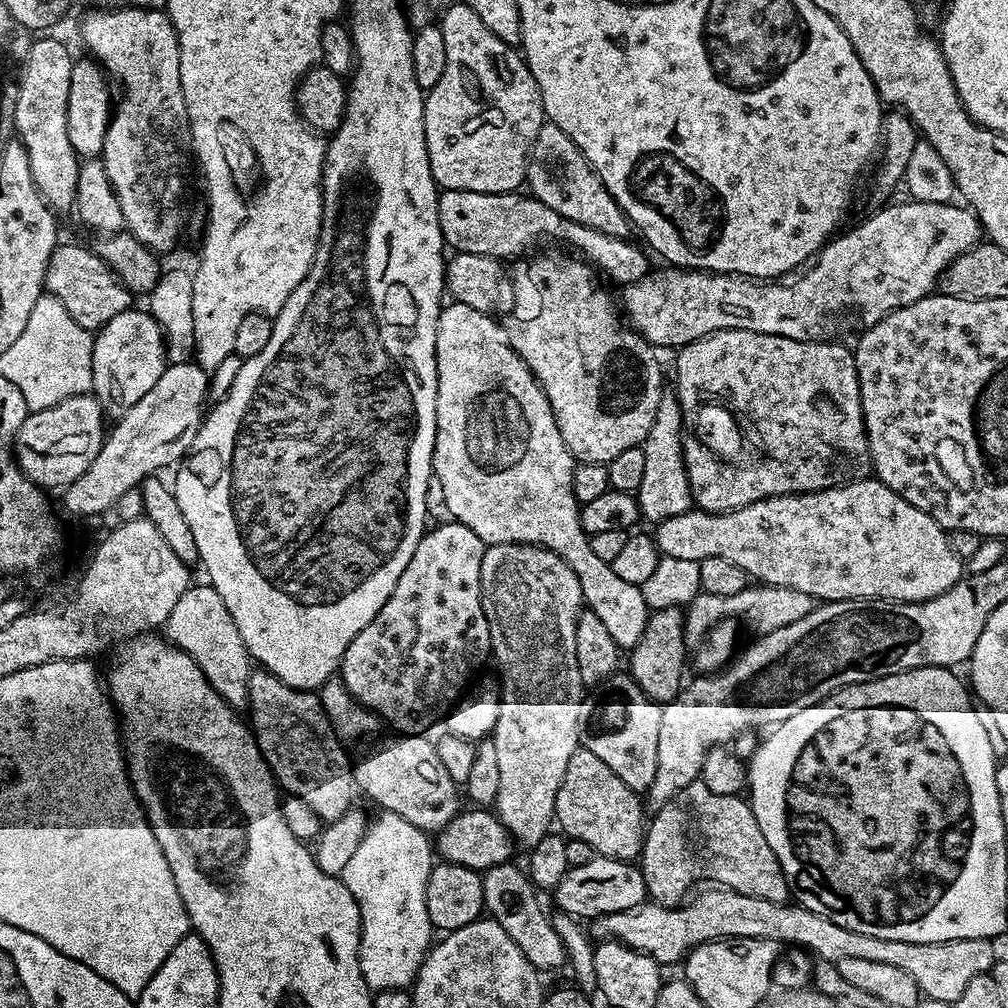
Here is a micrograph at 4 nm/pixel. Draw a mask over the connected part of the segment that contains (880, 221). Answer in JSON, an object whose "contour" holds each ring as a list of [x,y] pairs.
{"contour":[[[909,199],[908,204],[892,203],[877,207],[876,213],[866,217],[857,228],[849,232],[841,231],[816,253],[803,271],[791,278],[754,280],[750,276],[734,276],[731,272],[702,272],[698,268],[664,266],[661,272],[653,271],[623,289],[623,315],[647,344],[660,350],[679,350],[718,330],[754,330],[758,334],[778,334],[782,338],[824,342],[831,337],[828,336],[831,332],[839,328],[839,320],[852,311],[856,311],[861,325],[876,324],[886,314],[902,306],[910,306],[929,295],[937,287],[946,266],[950,266],[958,254],[970,250],[982,240],[980,220],[967,206],[956,202],[914,199]]]}

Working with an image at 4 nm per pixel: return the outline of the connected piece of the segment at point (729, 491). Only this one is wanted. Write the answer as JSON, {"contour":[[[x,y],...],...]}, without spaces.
{"contour":[[[687,433],[682,440],[684,465],[693,503],[705,512],[726,512],[753,504],[766,497],[783,496],[789,492],[799,491],[796,484],[796,470],[792,463],[779,461],[778,458],[764,456],[763,459],[746,466],[721,459],[701,437]]]}

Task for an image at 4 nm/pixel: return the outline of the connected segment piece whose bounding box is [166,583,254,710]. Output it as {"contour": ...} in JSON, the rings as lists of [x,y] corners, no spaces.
{"contour":[[[207,583],[188,587],[178,598],[174,610],[170,610],[170,618],[166,625],[167,639],[182,649],[198,666],[212,686],[216,688],[217,694],[221,696],[231,708],[243,709],[248,703],[248,679],[254,671],[254,661],[246,650],[246,642],[242,642],[242,634],[238,634],[238,626],[234,626],[234,618],[230,618],[230,610],[226,610],[226,602],[222,602],[222,594],[214,590]]]}

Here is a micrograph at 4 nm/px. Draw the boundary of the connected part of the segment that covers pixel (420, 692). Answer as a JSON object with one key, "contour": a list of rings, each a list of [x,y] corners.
{"contour":[[[453,522],[429,527],[425,531],[424,537],[418,542],[410,562],[406,562],[406,570],[402,570],[402,578],[398,578],[398,586],[394,586],[394,594],[390,594],[390,598],[386,598],[386,606],[382,606],[382,610],[378,610],[374,622],[370,622],[370,626],[366,626],[366,630],[362,630],[362,634],[358,634],[358,638],[354,638],[354,642],[350,642],[350,646],[346,646],[346,654],[340,659],[340,667],[338,669],[338,675],[344,681],[346,690],[363,708],[368,709],[369,712],[375,712],[383,723],[385,720],[392,727],[392,730],[397,733],[427,733],[429,731],[427,728],[439,716],[440,719],[447,717],[457,701],[465,695],[463,692],[464,687],[468,684],[468,679],[484,663],[489,663],[492,651],[490,626],[486,622],[486,614],[482,610],[482,558],[484,557],[485,547],[484,541],[478,538],[478,534],[474,534],[474,530],[470,530],[465,524]]]}

